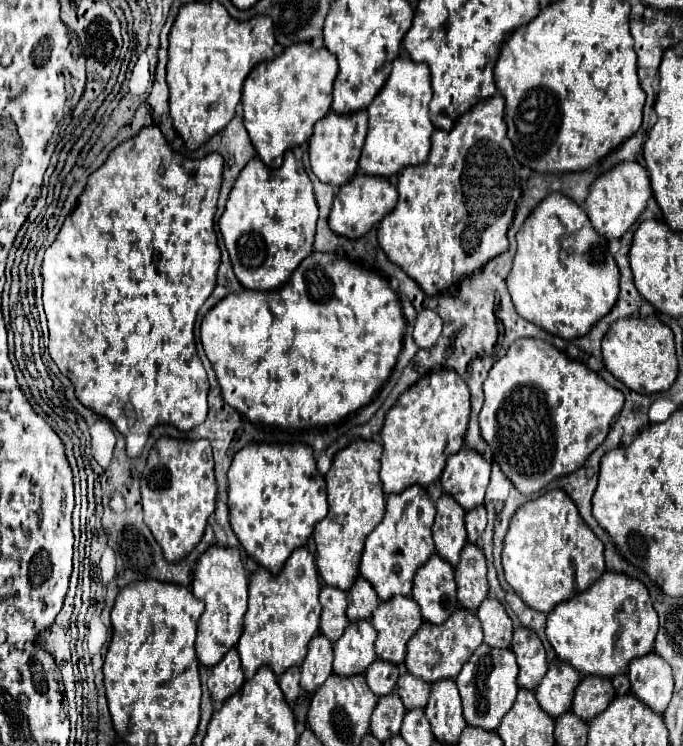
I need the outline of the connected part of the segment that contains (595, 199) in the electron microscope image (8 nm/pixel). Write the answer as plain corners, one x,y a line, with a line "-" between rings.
621,162
591,184
587,196
587,216
599,236
607,240
621,238
641,216
651,196
653,190
649,184
647,170
639,162

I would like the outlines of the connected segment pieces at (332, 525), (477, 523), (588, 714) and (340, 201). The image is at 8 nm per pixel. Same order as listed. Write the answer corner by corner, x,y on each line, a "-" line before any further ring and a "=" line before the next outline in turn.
355,442
343,452
339,452
333,460
331,470
325,474
327,482
327,496
329,496
329,514
317,522
313,538
317,542
317,570
327,586
349,590
359,574
359,560
363,552
365,538
369,532
383,520
385,516
385,492
379,480
379,458
381,458
381,444
379,442
=
479,506
475,510
471,510
467,516
465,516
465,526
467,526
467,540
471,544
477,544
483,530
485,530
485,524
487,524
487,518
485,518
485,508
=
585,676
575,690
573,698
573,714
577,714
581,720
589,722
599,712
603,712
609,702
615,698
615,690
611,686
609,678
599,676
=
355,174
351,182
343,184
339,194
333,200
331,216
329,216
329,228
337,236
345,236
349,240
357,240
363,234
367,234
383,216
387,216
395,204
397,204
397,188
387,178
375,178
367,174

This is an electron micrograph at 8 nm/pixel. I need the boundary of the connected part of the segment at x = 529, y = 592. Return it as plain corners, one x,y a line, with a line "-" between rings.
551,490
523,504
511,518
503,546
503,570
521,600
547,614
555,604
587,590
605,572
603,544
583,524
573,500
563,490

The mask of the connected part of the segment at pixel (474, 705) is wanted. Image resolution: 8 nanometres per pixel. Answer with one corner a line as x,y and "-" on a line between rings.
481,644
471,658
465,662
463,670
457,676
457,688
463,700
463,716
469,726
477,726
483,730
495,730
501,722
501,718
509,712
509,708
515,702
515,696
519,692
517,686
517,662
515,654
499,648
491,648
487,644

